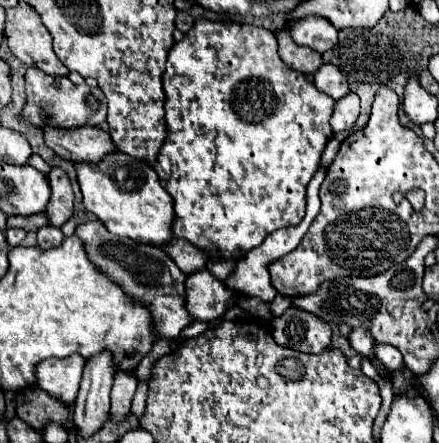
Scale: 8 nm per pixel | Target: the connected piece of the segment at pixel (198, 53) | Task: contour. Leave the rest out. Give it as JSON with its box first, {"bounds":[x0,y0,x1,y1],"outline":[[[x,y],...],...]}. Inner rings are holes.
{"bounds":[154,17,334,259],"outline":[[[198,17],[194,27],[184,35],[182,41],[176,41],[168,51],[166,69],[162,75],[162,85],[166,93],[166,141],[162,143],[154,171],[160,177],[162,187],[174,199],[174,221],[172,221],[172,235],[176,239],[186,239],[200,251],[208,255],[208,259],[242,259],[250,249],[258,247],[266,235],[280,227],[298,225],[304,219],[306,211],[306,187],[314,173],[320,167],[320,157],[326,143],[334,137],[330,127],[330,117],[334,109],[334,99],[324,95],[310,83],[302,73],[284,65],[278,57],[278,43],[272,31],[248,23],[224,23],[224,21],[210,21],[206,17]]]}

